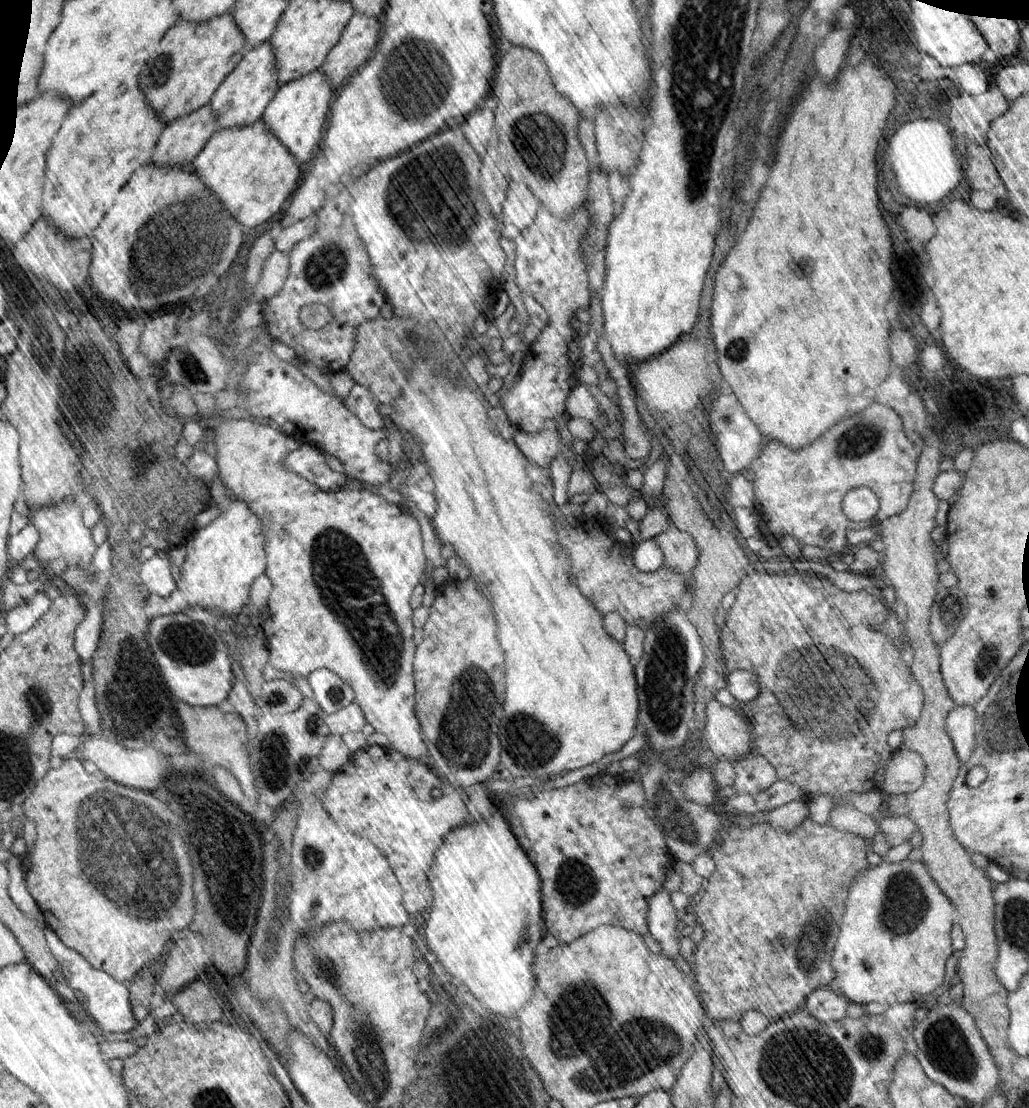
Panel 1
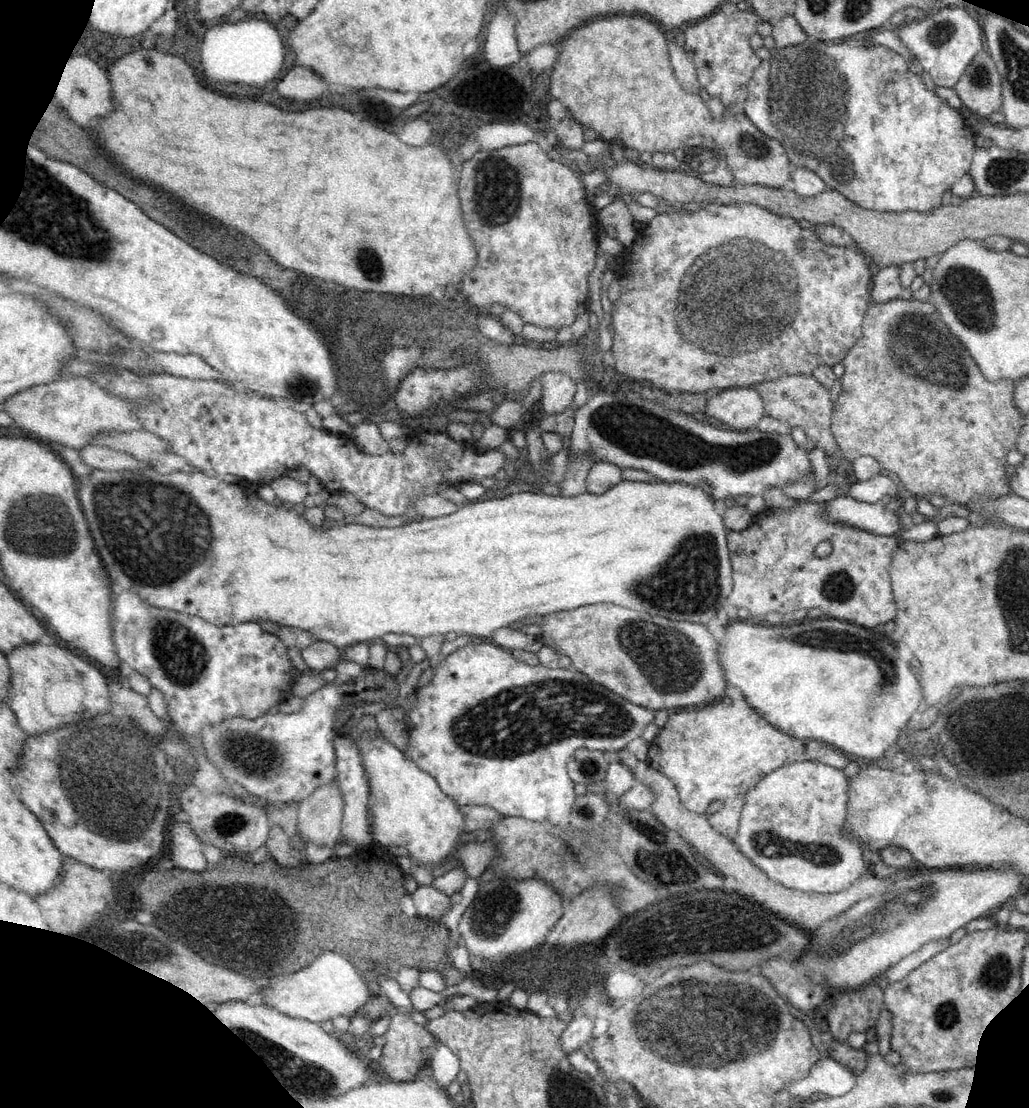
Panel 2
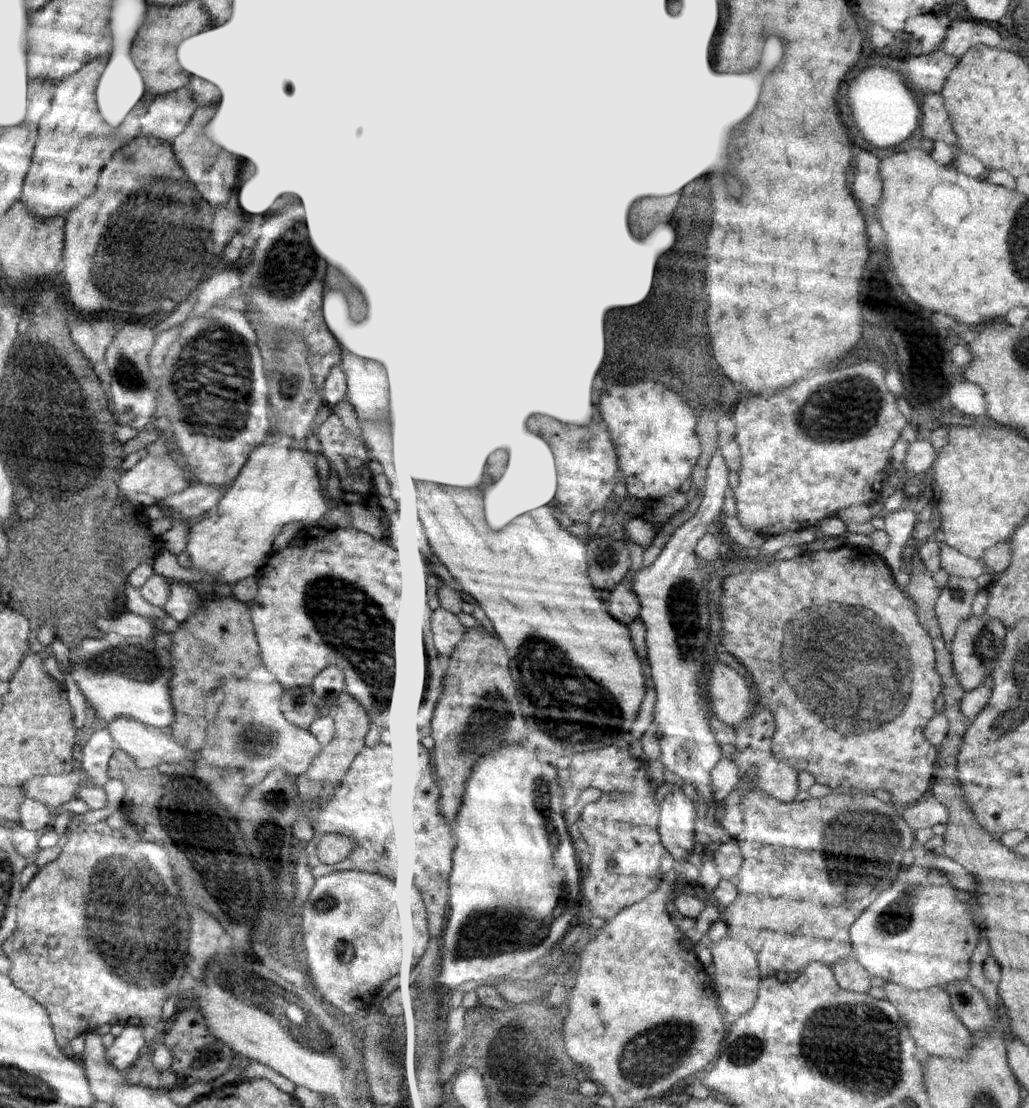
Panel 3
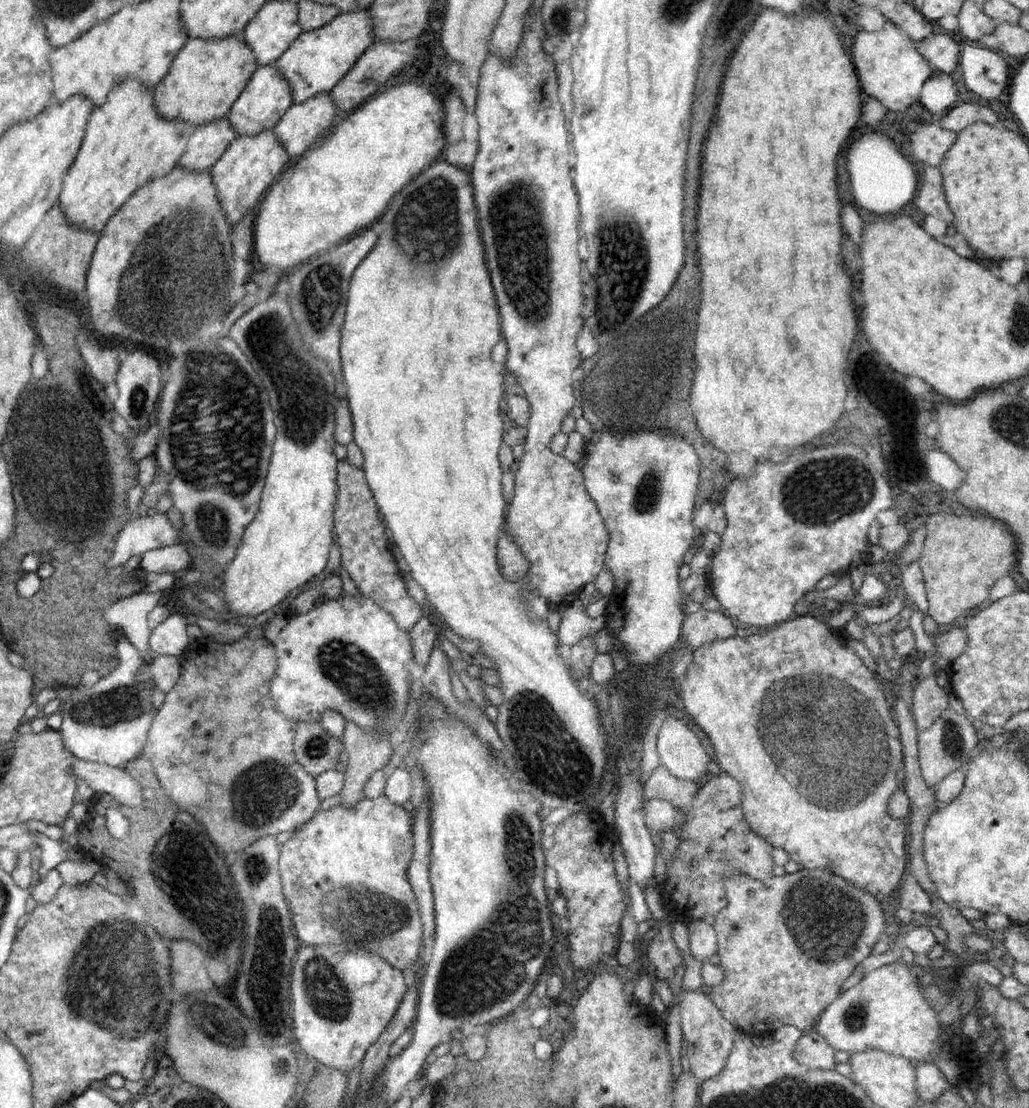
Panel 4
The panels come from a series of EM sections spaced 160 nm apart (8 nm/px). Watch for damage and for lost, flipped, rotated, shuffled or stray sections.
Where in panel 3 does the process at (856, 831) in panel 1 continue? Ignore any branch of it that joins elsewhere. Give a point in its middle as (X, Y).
(928, 813)

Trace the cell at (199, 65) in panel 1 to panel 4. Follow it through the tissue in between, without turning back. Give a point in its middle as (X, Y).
(207, 77)

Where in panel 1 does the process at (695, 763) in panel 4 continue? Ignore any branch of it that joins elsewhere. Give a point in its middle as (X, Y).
(728, 735)

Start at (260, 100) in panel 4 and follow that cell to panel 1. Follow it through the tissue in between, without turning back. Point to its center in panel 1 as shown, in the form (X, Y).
(241, 100)

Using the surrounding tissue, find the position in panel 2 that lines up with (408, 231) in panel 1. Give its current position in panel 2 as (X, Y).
(174, 566)

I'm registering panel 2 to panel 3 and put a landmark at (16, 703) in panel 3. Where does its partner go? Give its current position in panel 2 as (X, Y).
(474, 1062)

